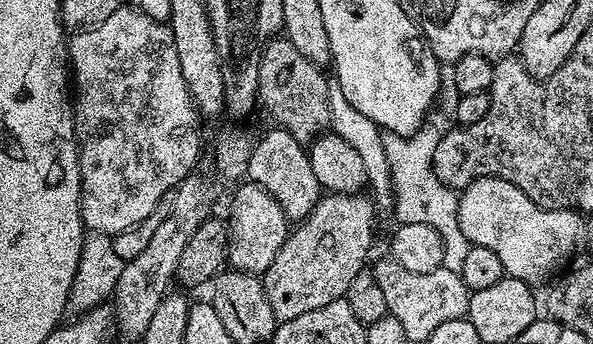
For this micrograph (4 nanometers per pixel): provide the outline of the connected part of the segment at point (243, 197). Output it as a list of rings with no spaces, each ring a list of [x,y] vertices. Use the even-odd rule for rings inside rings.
[[[242,182],[236,188],[229,203],[229,254],[227,263],[234,271],[246,271],[249,275],[264,276],[266,269],[275,261],[275,253],[283,249],[283,241],[291,230],[279,201],[271,197],[258,183]],[[242,186],[242,187],[241,187]],[[241,187],[241,188],[240,188]]]

